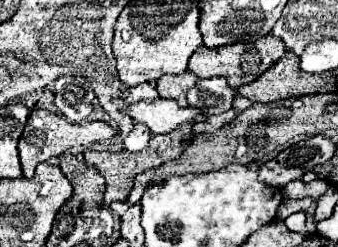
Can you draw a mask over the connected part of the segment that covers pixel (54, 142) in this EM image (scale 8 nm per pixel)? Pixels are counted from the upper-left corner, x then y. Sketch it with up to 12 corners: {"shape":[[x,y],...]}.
{"shape":[[33,110],[19,138],[25,178],[73,146],[115,136],[105,122],[65,122]]}

